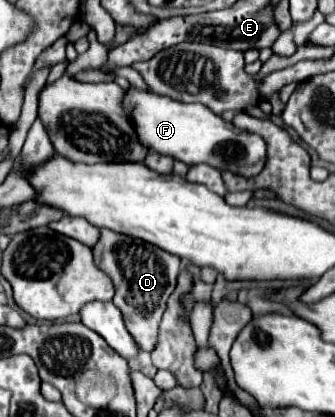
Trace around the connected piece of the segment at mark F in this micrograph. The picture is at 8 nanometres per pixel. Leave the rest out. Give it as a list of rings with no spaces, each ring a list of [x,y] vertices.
[[[131,87],[127,91],[127,111],[131,111],[131,119],[135,123],[135,129],[139,131],[139,139],[143,139],[147,147],[163,155],[173,155],[187,165],[207,163],[217,171],[231,171],[235,175],[243,175],[245,179],[259,175],[265,167],[265,139],[257,133],[235,127],[221,115],[207,111],[207,107],[201,103],[181,103],[149,91],[135,91]]]

